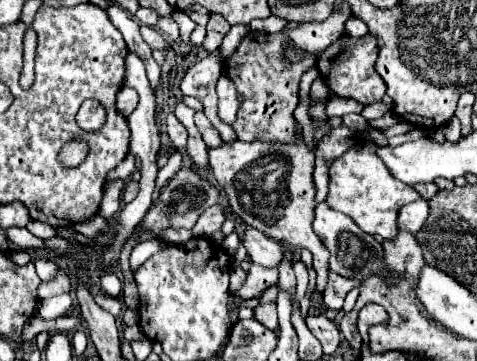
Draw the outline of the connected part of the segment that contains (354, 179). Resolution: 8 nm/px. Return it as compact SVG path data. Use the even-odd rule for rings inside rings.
M355 140L355 144L331 164L329 194L325 200L327 206L351 216L355 224L367 234L395 238L397 220L391 220L391 216L399 218L399 208L415 202L417 198L421 198L421 194L413 186L395 180L391 172L387 172L387 166L377 156L377 144L369 140Z

